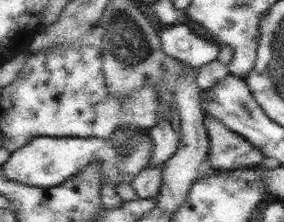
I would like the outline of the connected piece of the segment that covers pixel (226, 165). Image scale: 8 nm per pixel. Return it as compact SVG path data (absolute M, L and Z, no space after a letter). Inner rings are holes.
M207 114L204 124L210 137L206 166L225 171L261 166L265 156L251 142Z

